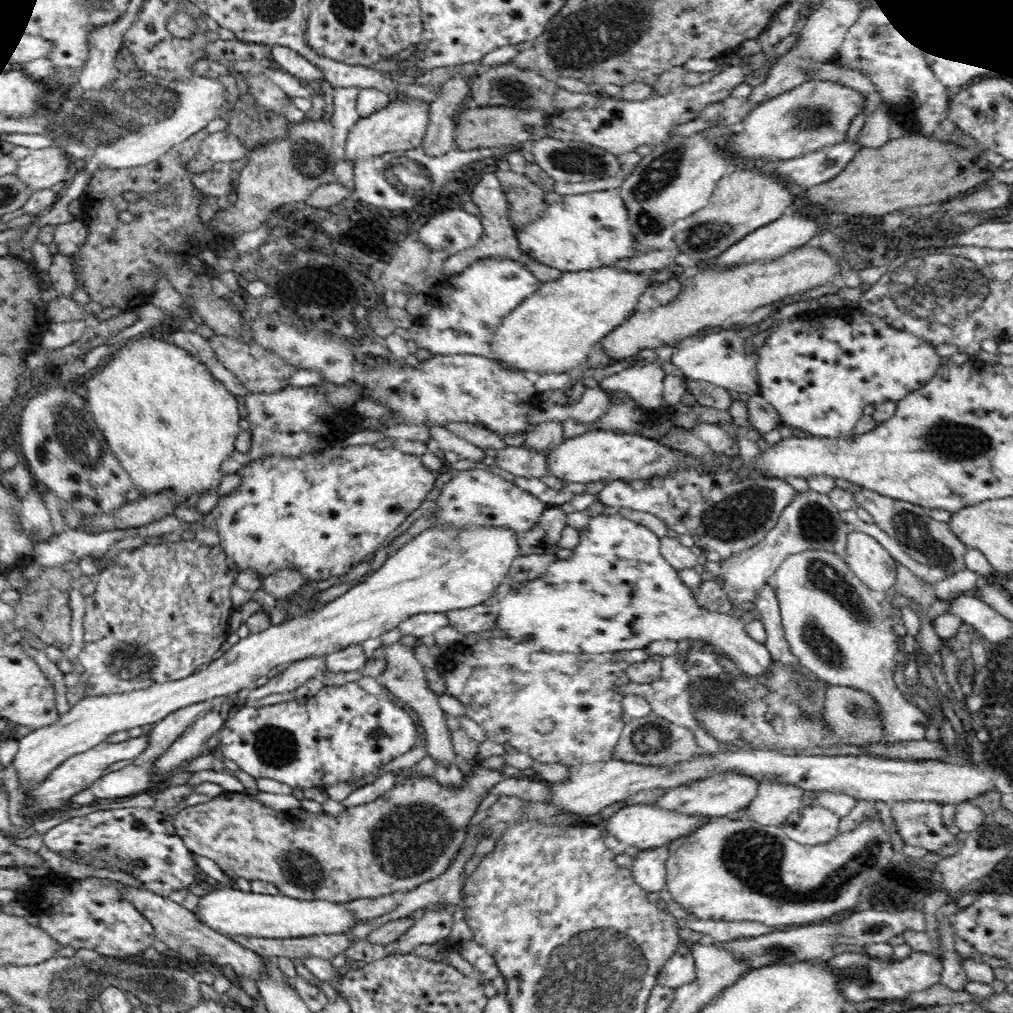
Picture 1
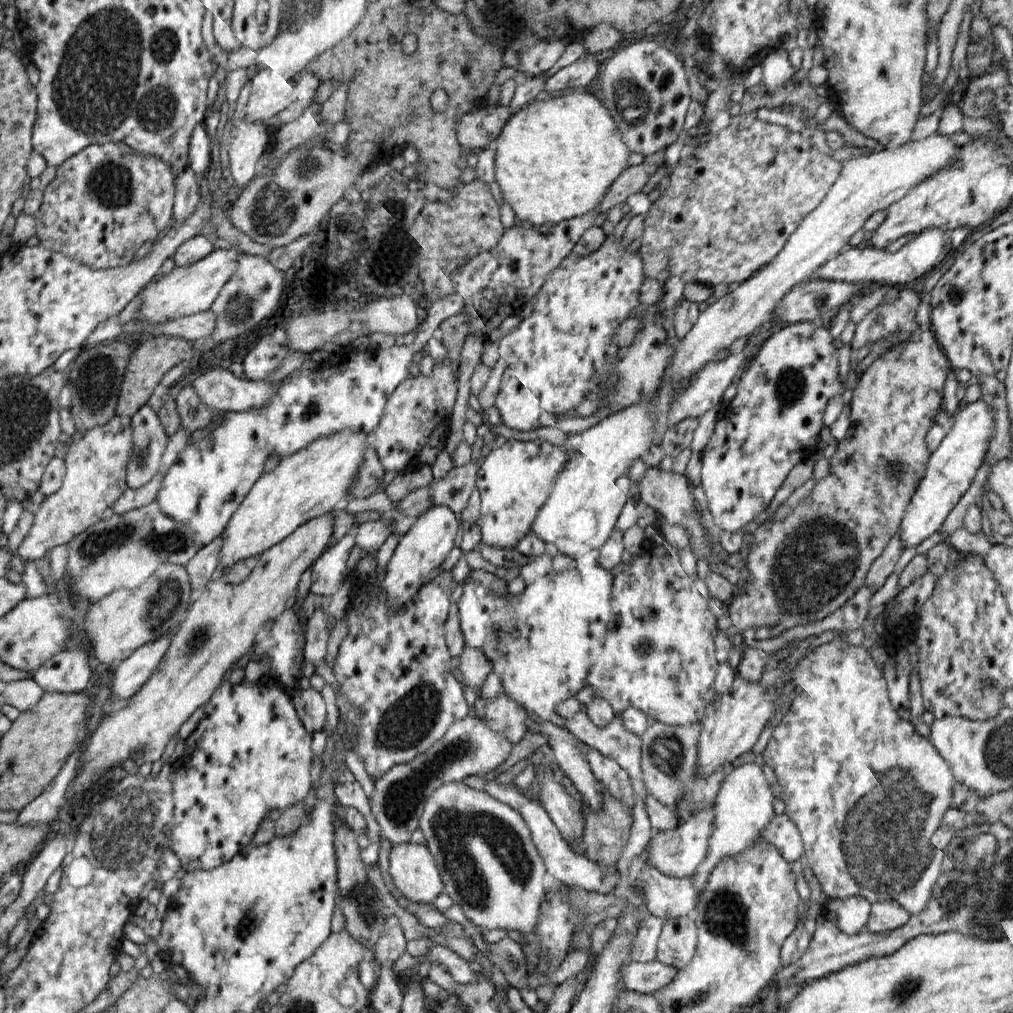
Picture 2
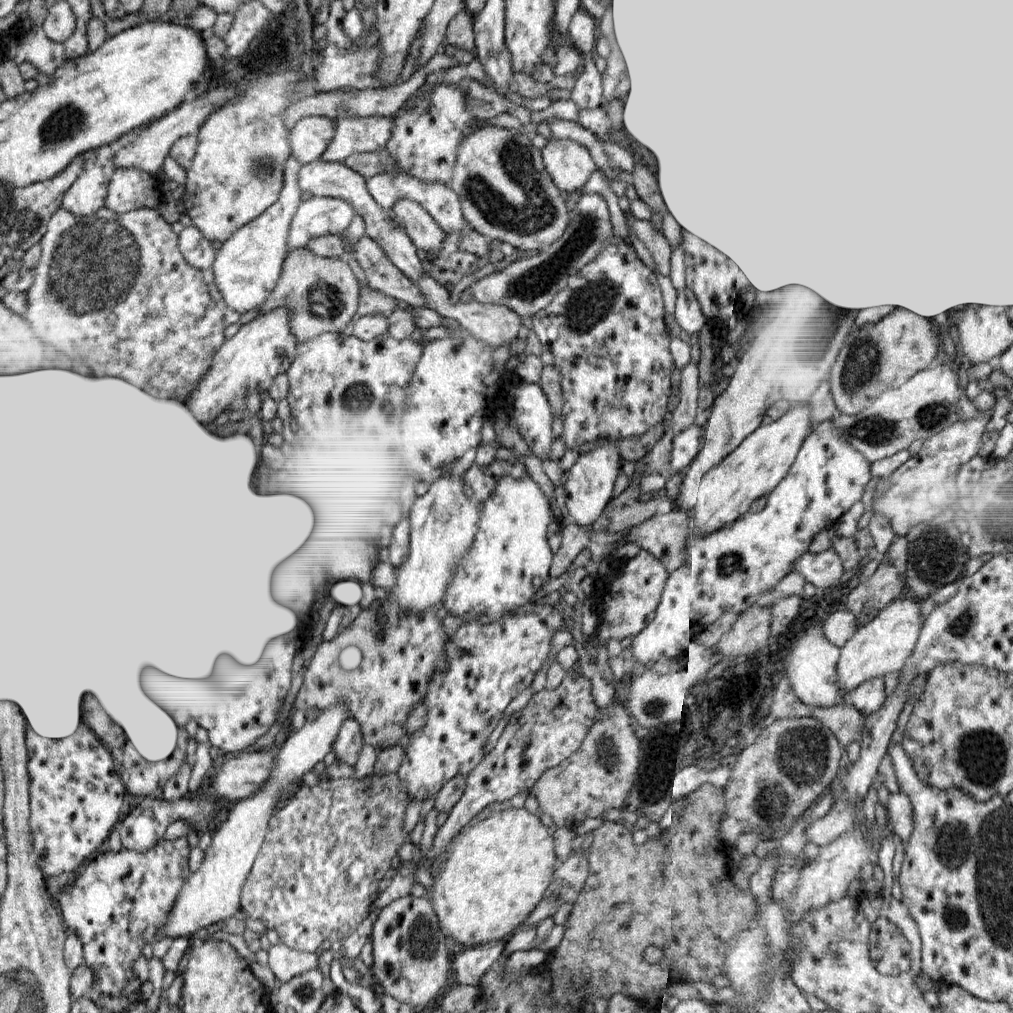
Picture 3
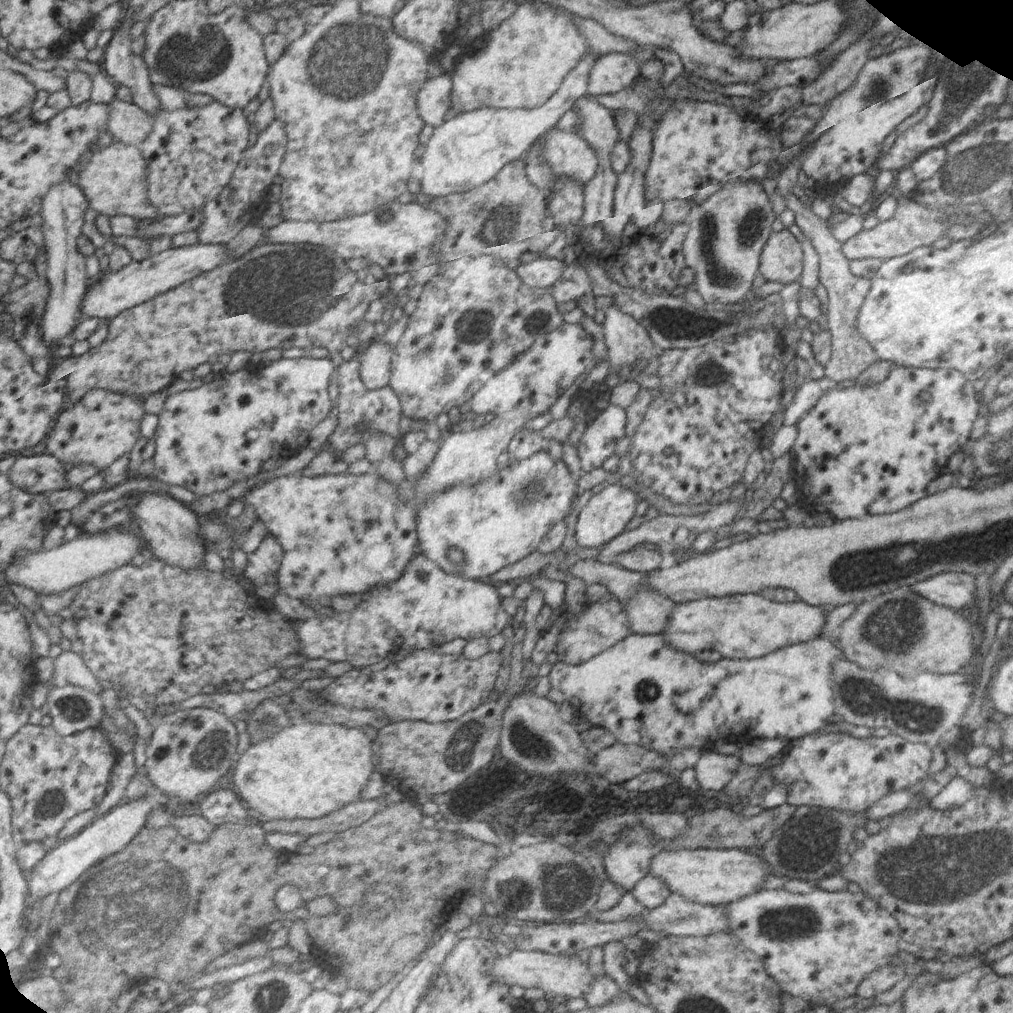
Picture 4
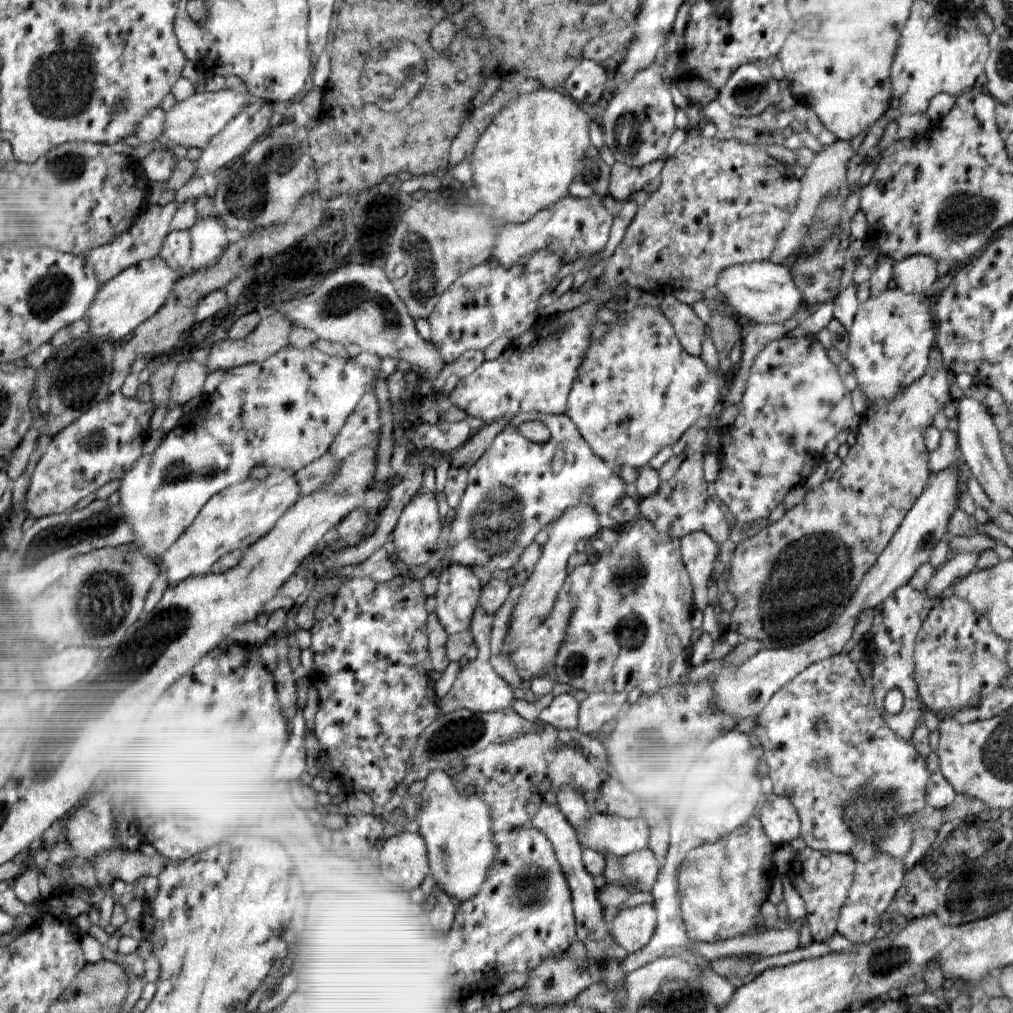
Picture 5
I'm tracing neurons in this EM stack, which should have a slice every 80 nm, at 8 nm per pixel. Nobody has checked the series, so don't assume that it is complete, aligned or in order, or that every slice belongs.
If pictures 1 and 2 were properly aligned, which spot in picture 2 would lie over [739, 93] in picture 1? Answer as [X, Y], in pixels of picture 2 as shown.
[34, 566]

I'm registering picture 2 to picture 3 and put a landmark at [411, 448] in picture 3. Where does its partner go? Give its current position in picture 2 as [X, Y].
[593, 593]

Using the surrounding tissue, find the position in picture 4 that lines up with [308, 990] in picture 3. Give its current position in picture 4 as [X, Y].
[70, 707]

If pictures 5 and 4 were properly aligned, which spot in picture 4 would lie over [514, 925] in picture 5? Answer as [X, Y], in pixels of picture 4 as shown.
[716, 148]

